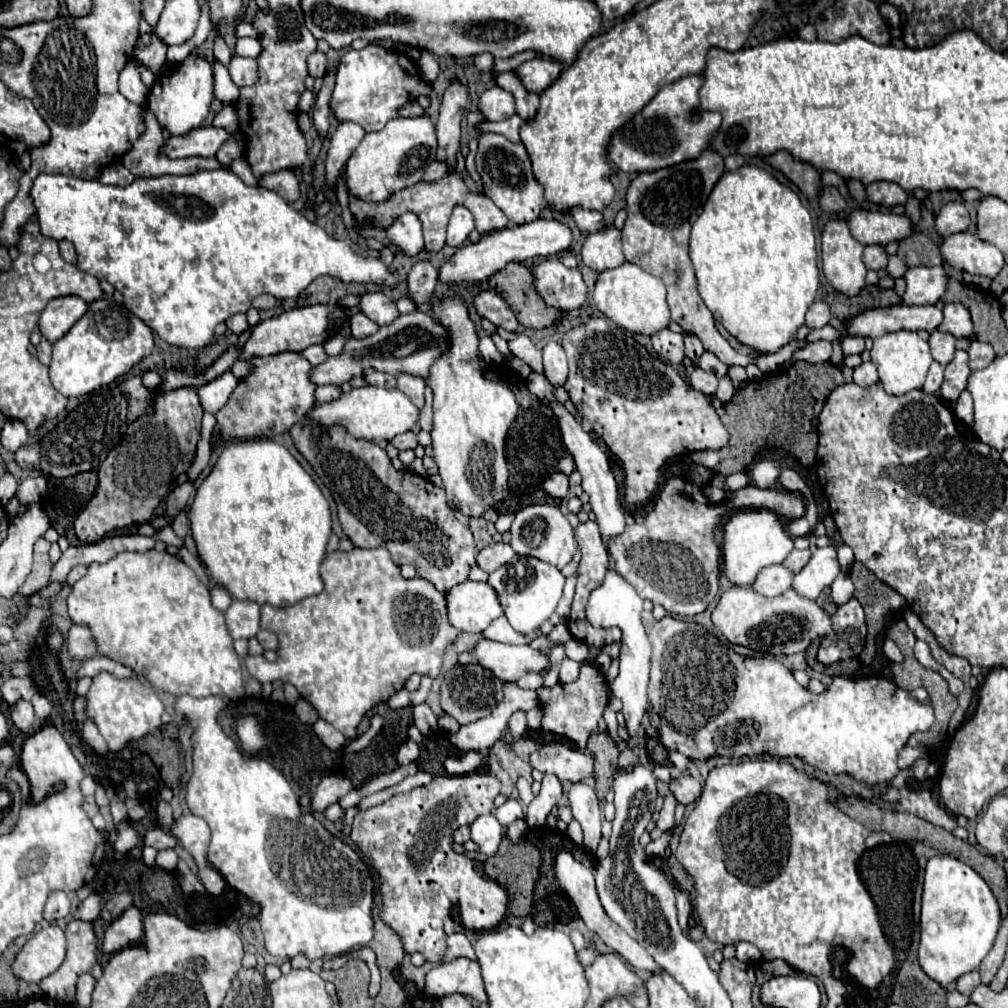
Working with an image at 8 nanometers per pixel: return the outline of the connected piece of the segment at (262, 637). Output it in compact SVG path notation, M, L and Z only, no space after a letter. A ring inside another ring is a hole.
M259 630L257 640L261 642L261 646L263 646L265 650L277 650L277 648L279 648L279 640L277 640L277 636L275 636L273 632L269 632L269 630Z

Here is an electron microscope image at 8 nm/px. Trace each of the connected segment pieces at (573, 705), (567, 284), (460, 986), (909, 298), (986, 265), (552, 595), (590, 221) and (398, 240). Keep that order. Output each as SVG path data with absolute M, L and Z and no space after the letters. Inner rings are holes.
M583 662L575 682L557 684L553 688L541 686L537 690L537 696L539 696L539 704L541 704L541 712L543 712L541 728L547 730L547 732L555 732L555 734L567 736L567 738L575 740L579 750L585 750L585 744L587 744L589 736L599 732L597 722L603 716L603 710L607 706L609 688L607 688L607 678L601 674L599 666Z
M543 260L533 268L533 288L547 306L561 312L575 310L587 300L587 286L579 268L569 270L561 260Z
M455 958L453 962L447 962L447 964L441 962L433 966L427 972L425 992L435 998L459 992L477 1002L487 1002L479 964L469 958Z
M943 266L909 268L903 278L907 282L907 290L903 294L905 302L901 302L903 306L935 304L943 296L949 280Z
M969 232L951 234L939 244L939 252L941 258L953 268L977 276L995 278L1005 264L1003 254L995 246L981 242L975 234Z
M513 556L509 564L499 566L495 572L489 574L487 580L493 586L497 598L501 598L501 606L505 606L505 616L509 624L519 634L533 634L539 626L555 612L555 606L563 594L565 576L551 564L541 562L531 556Z
M571 208L569 214L575 218L577 226L583 230L583 232L597 232L601 228L605 228L605 222L603 222L603 216L601 212L587 212L583 208Z
M405 212L397 216L393 226L387 228L387 236L395 246L399 246L409 256L415 256L423 250L421 220L413 212Z

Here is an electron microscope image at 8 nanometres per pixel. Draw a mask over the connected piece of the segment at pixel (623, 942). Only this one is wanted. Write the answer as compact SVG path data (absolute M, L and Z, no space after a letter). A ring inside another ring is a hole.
M561 850L555 858L555 876L561 884L561 888L567 892L567 896L573 900L573 904L577 906L577 912L581 916L581 920L587 924L587 928L591 932L595 932L613 952L621 954L625 960L629 960L635 968L641 968L641 970L647 970L647 972L659 972L661 966L653 960L653 956L649 956L647 950L643 950L643 946L639 942L635 942L633 938L629 938L629 934L625 934L625 930L621 930L621 926L617 926L603 910L601 902L599 902L599 896L597 896L597 890L595 890L595 880L593 880L593 872L583 866L579 860L573 858L571 852L565 852Z

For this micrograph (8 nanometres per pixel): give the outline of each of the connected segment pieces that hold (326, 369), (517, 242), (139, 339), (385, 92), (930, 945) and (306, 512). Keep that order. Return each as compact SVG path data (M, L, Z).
M413 310L405 316L399 316L397 322L391 322L389 326L381 326L377 334L369 338L349 338L343 346L341 356L329 356L323 364L315 366L311 372L311 380L315 384L337 384L341 386L343 382L349 382L351 378L359 378L365 374L365 370L373 368L379 372L389 372L389 374L413 374L419 378L429 378L429 368L431 364L447 354L451 348L451 332L449 328L441 326L435 316L423 312L423 310Z
M535 220L515 228L503 228L497 232L485 234L479 242L461 246L457 252L439 268L439 282L443 284L461 284L461 282L479 282L491 274L503 270L509 262L523 262L533 256L553 256L565 252L571 244L571 228L559 220Z
M101 298L91 302L83 318L53 344L51 384L67 398L84 397L127 374L139 360L153 352L153 346L153 330L141 318L115 300Z
M365 46L361 50L347 50L341 56L331 110L337 120L351 120L357 122L365 132L375 132L385 128L391 118L397 118L401 106L405 106L407 100L417 100L419 96L431 98L431 94L431 82L421 78L417 64L409 56L397 50L385 50L383 46Z
M933 856L925 868L923 910L920 915L918 962L925 974L941 986L977 970L991 950L1001 924L997 898L987 882L965 862L953 856Z
M271 440L235 442L221 450L189 510L197 552L231 598L291 606L323 590L319 566L331 528L331 506L291 452Z

